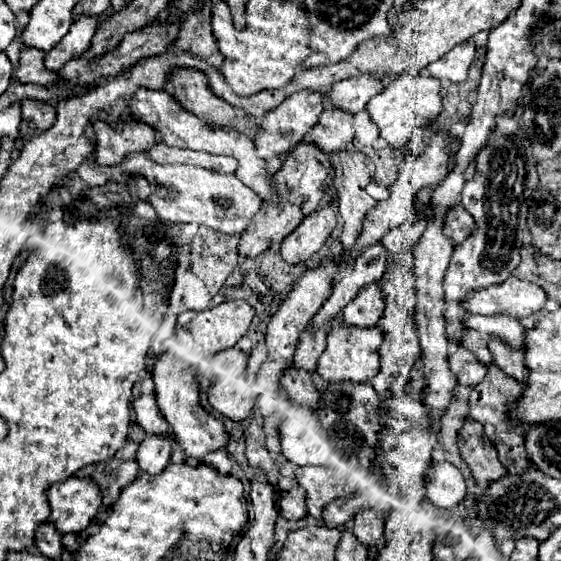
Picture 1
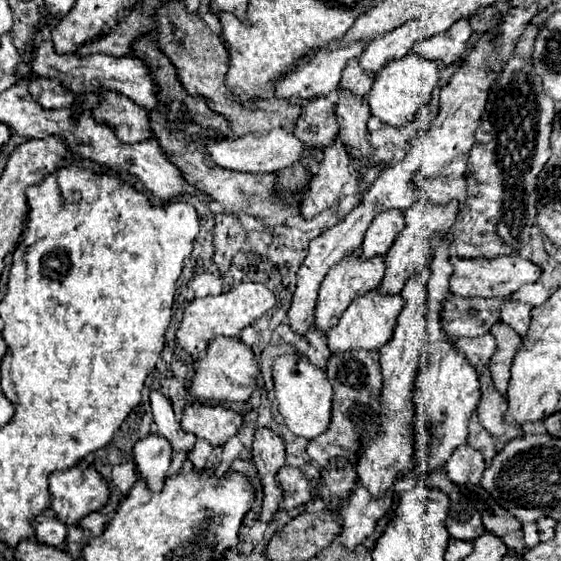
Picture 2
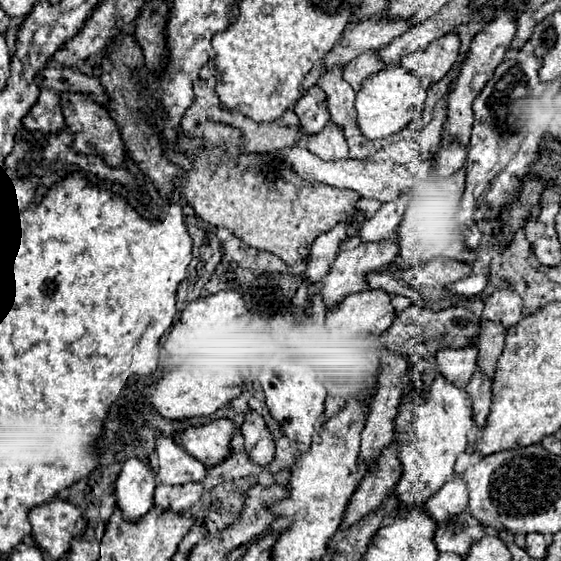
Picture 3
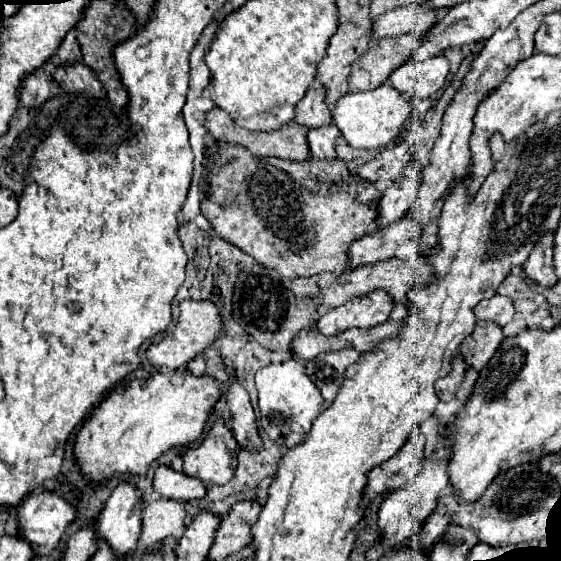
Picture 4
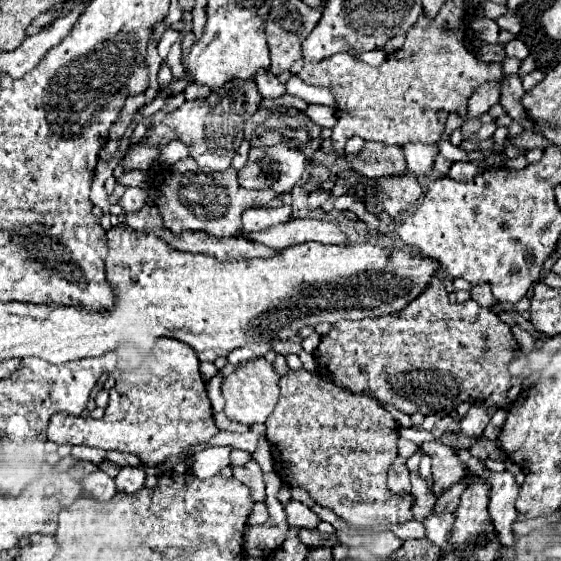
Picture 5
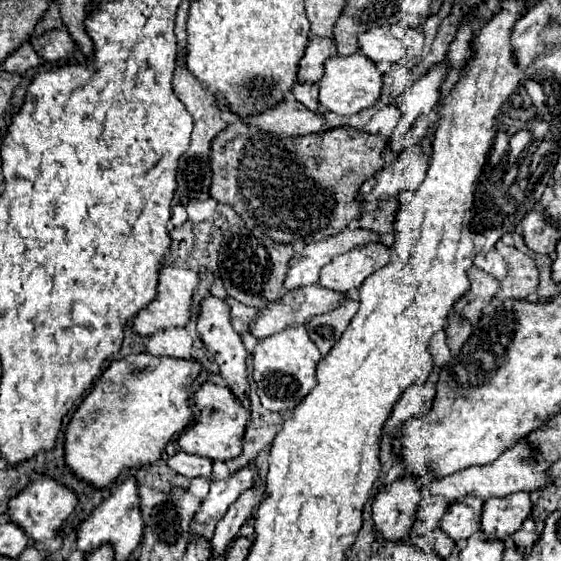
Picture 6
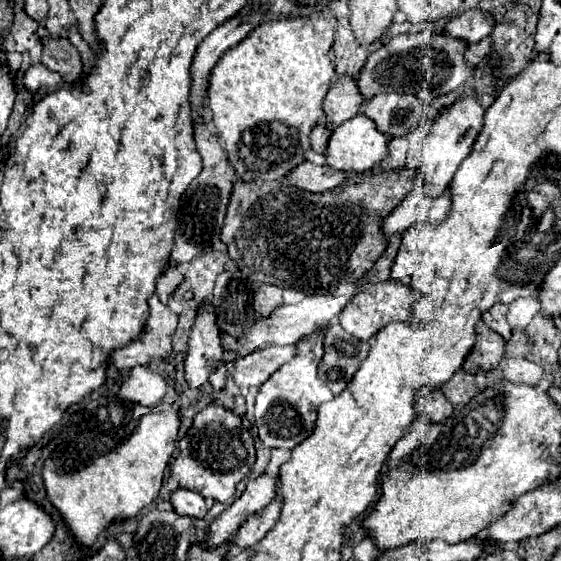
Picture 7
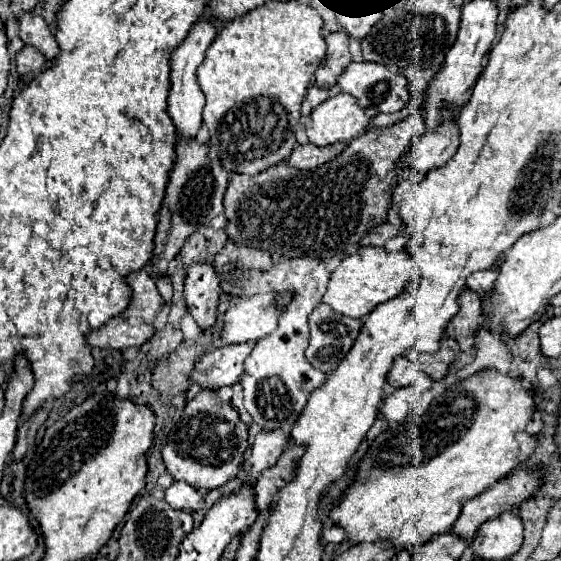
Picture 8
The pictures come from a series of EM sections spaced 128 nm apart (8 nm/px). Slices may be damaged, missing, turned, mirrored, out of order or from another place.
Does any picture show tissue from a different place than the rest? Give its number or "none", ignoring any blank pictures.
5

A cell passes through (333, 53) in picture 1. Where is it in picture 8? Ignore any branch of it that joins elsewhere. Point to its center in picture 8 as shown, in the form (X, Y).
(257, 71)

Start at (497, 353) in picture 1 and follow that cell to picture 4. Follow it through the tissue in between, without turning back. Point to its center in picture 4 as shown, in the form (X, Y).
(500, 309)

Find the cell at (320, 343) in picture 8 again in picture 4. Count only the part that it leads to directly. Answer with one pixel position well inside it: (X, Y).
(327, 371)

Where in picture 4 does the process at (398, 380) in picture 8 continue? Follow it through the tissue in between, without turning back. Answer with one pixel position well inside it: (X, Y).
(447, 387)

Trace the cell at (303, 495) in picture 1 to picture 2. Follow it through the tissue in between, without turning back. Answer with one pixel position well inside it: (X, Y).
(298, 490)

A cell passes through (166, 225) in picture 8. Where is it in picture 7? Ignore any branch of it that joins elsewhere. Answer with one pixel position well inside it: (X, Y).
(201, 218)

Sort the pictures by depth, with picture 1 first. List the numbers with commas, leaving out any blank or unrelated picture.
1, 2, 3, 4, 6, 7, 8

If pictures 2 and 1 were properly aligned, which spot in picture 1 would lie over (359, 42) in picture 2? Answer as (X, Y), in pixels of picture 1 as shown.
(354, 61)

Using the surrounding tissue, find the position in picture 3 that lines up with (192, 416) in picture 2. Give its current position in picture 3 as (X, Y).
(187, 425)

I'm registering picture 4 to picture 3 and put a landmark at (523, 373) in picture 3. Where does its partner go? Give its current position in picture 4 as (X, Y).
(521, 384)

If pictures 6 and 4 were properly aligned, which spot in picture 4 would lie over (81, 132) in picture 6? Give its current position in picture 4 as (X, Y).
(89, 153)

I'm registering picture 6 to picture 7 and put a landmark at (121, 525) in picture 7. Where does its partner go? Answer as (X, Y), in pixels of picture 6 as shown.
(127, 498)

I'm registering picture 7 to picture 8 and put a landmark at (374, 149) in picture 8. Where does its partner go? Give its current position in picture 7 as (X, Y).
(379, 176)

